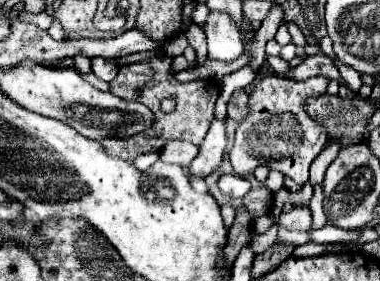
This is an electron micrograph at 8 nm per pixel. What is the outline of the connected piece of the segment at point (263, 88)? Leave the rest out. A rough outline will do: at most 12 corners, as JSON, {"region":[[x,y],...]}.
{"region":[[326,77],[258,79],[230,149],[238,175],[268,165],[294,183],[326,147],[302,103]]}

